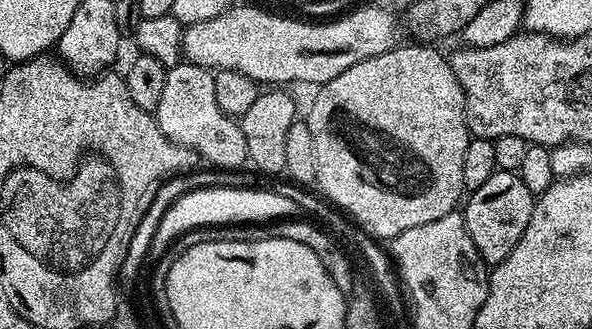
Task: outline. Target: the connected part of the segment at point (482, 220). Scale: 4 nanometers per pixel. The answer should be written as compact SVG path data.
M501 171L494 173L492 179L488 179L488 183L473 190L465 198L464 216L468 235L472 235L472 243L476 243L476 251L487 266L498 265L510 254L512 247L520 243L528 227L528 219L532 219L535 200L535 194L530 193L528 187L524 187L517 173Z

